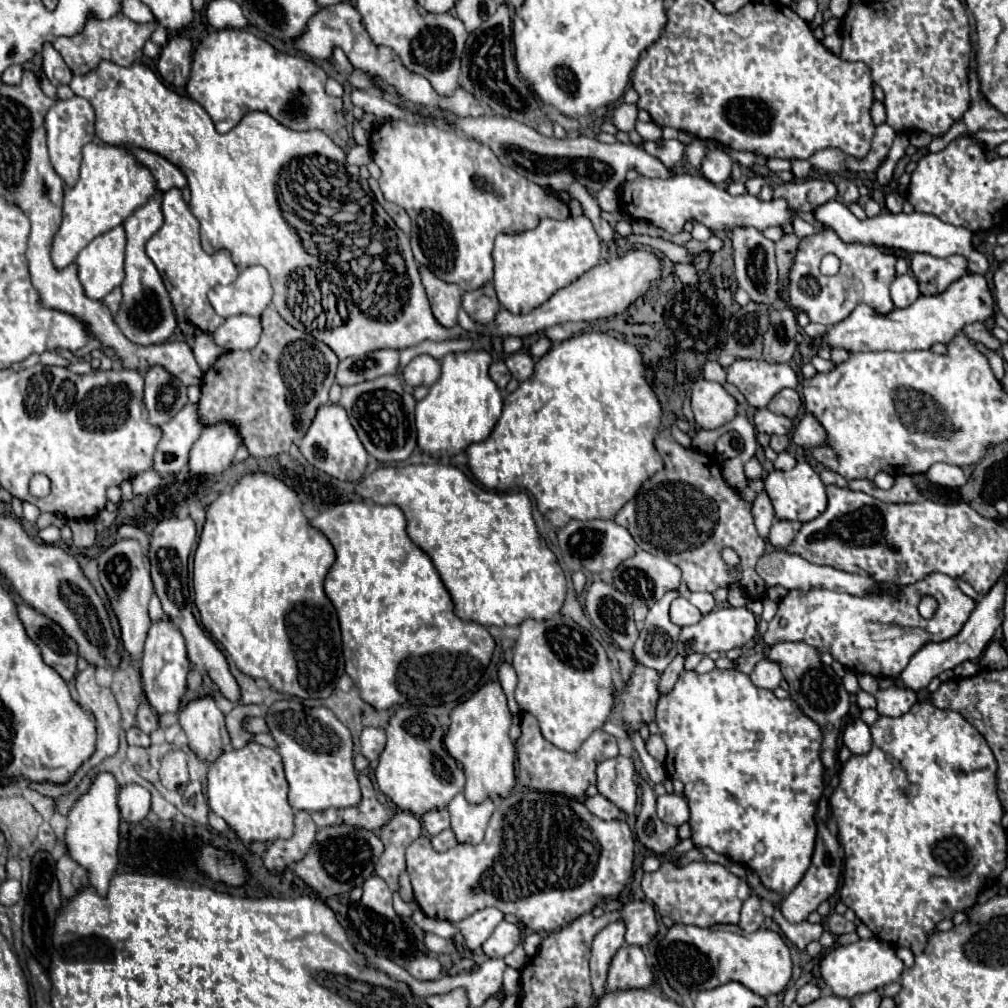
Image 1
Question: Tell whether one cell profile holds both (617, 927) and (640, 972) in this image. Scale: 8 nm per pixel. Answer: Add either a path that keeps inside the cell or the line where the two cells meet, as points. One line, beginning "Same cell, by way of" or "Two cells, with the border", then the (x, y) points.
Two cells, with the border (608, 990), (606, 985), (611, 961), (614, 959), (615, 953), (618, 953), (618, 950), (622, 948), (622, 946), (625, 946), (625, 944)

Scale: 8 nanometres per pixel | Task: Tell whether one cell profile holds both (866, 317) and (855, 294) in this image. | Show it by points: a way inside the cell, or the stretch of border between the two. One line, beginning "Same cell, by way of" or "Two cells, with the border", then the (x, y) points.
Two cells, with the border (827, 327), (835, 326), (838, 322), (848, 318), (860, 304), (867, 304), (877, 313), (883, 315), (889, 314), (895, 307)

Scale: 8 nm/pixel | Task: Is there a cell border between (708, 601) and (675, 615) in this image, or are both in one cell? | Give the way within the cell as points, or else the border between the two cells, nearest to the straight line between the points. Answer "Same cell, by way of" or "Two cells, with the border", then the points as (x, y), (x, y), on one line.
Two cells, with the border (688, 596), (689, 601), (694, 606), (696, 606), (696, 608), (698, 608), (698, 610), (700, 610), (700, 612), (703, 615)

